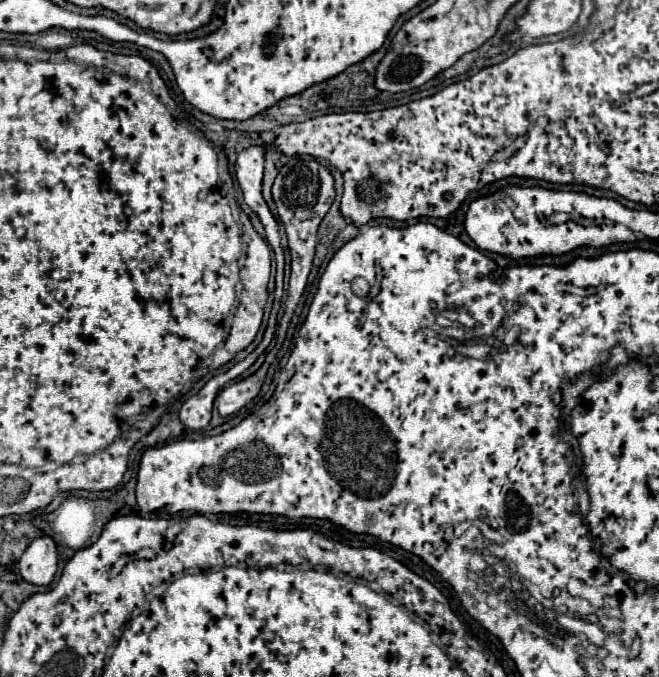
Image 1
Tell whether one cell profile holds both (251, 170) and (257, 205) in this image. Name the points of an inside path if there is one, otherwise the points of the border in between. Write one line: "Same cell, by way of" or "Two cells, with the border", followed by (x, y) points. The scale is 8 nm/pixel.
Same cell, by way of (253, 189)

